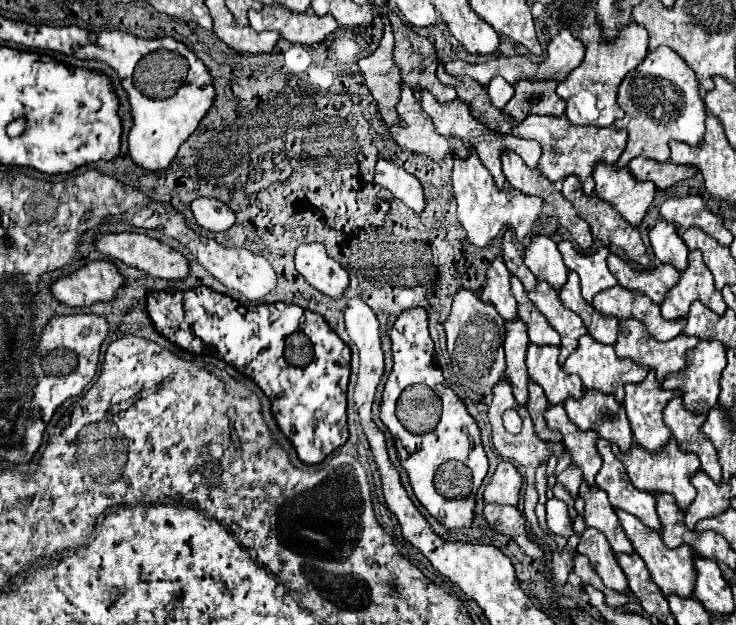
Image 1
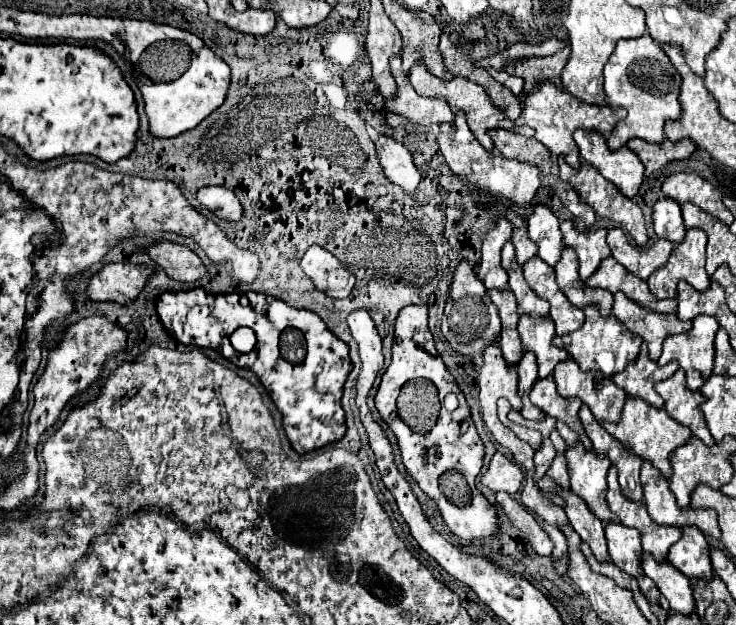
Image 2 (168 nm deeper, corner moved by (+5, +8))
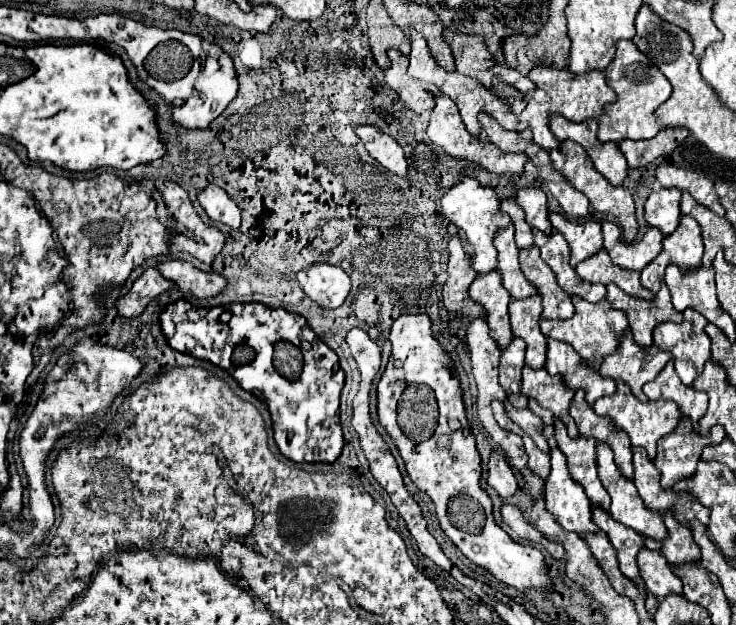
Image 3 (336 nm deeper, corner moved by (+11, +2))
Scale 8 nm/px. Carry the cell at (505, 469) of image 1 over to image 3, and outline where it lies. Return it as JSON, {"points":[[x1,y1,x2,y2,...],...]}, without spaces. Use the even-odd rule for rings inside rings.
{"points":[[499,450,491,452,487,482,497,490,501,498,509,498,517,492,517,478,513,474,513,468,509,466,507,458]]}

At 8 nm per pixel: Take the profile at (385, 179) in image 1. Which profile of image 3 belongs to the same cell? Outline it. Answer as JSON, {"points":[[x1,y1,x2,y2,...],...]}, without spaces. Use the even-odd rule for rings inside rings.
{"points":[[357,126,355,128,357,136,363,140,367,152,381,164,385,166,389,172,393,174,407,174,407,162,403,156,403,148,385,132,381,132,375,126]]}

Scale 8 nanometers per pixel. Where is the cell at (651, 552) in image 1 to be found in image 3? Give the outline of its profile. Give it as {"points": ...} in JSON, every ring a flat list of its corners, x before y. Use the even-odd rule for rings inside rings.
{"points":[[597,442,597,470,599,470,599,480,603,482,605,490,607,490,609,496,611,496,611,508,609,508,611,516,613,516,617,522,621,522,621,524,631,526,631,528,633,528,635,532,639,532,641,536,651,536,651,538,655,538,655,540,663,540,663,538,667,536,667,528,665,528,665,524,663,524,663,516,661,516,659,512,649,510,649,508,643,504,643,500,641,500,641,496,639,496,639,492,637,492,633,480,621,476,619,468,617,468,617,464,615,464,615,460,613,460,613,450,611,450,609,444,605,444,605,442]]}

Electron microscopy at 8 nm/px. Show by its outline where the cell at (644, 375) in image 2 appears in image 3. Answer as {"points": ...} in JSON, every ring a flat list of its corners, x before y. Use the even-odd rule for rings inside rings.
{"points":[[629,330,623,332,619,342,621,344,617,346,617,350,603,358,601,372,603,376,609,376,613,380,627,382,633,396,645,402,647,396,643,394,643,384,653,380,655,374,661,372,661,368,673,356,669,356,669,352,665,350,659,350,655,344,649,348,639,346]]}

